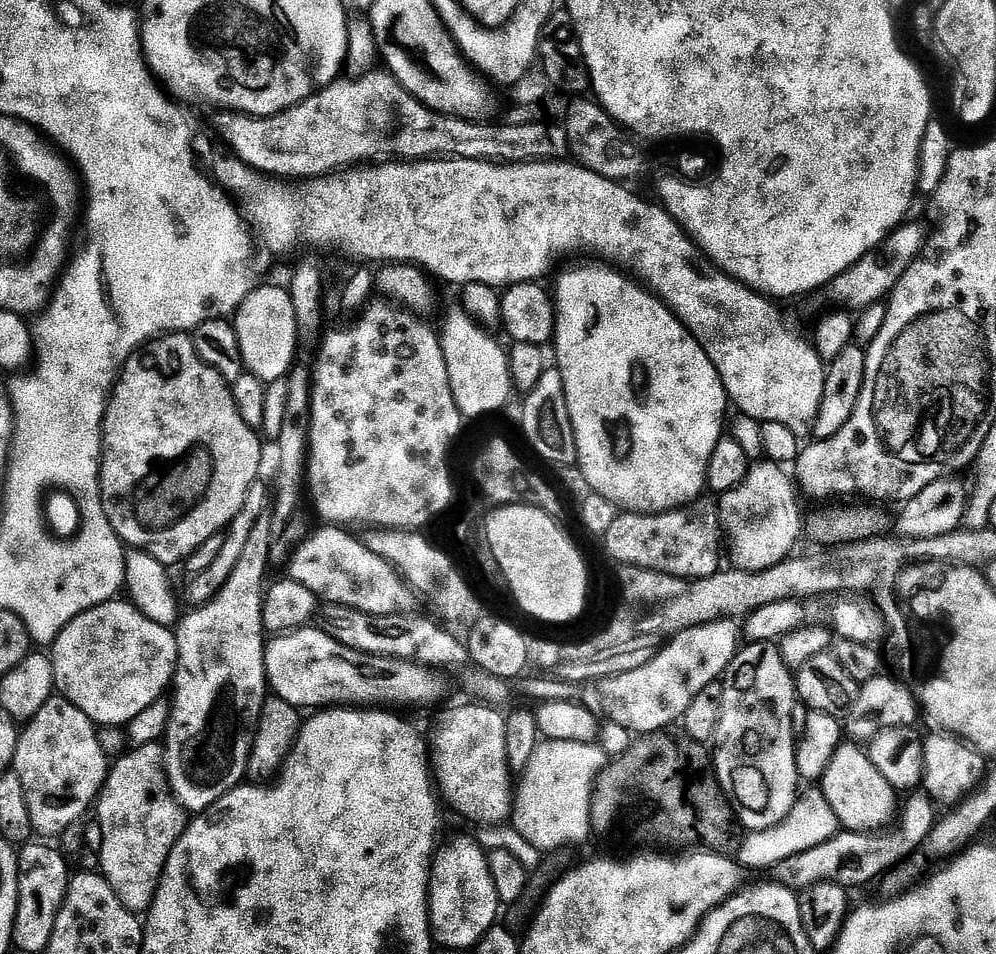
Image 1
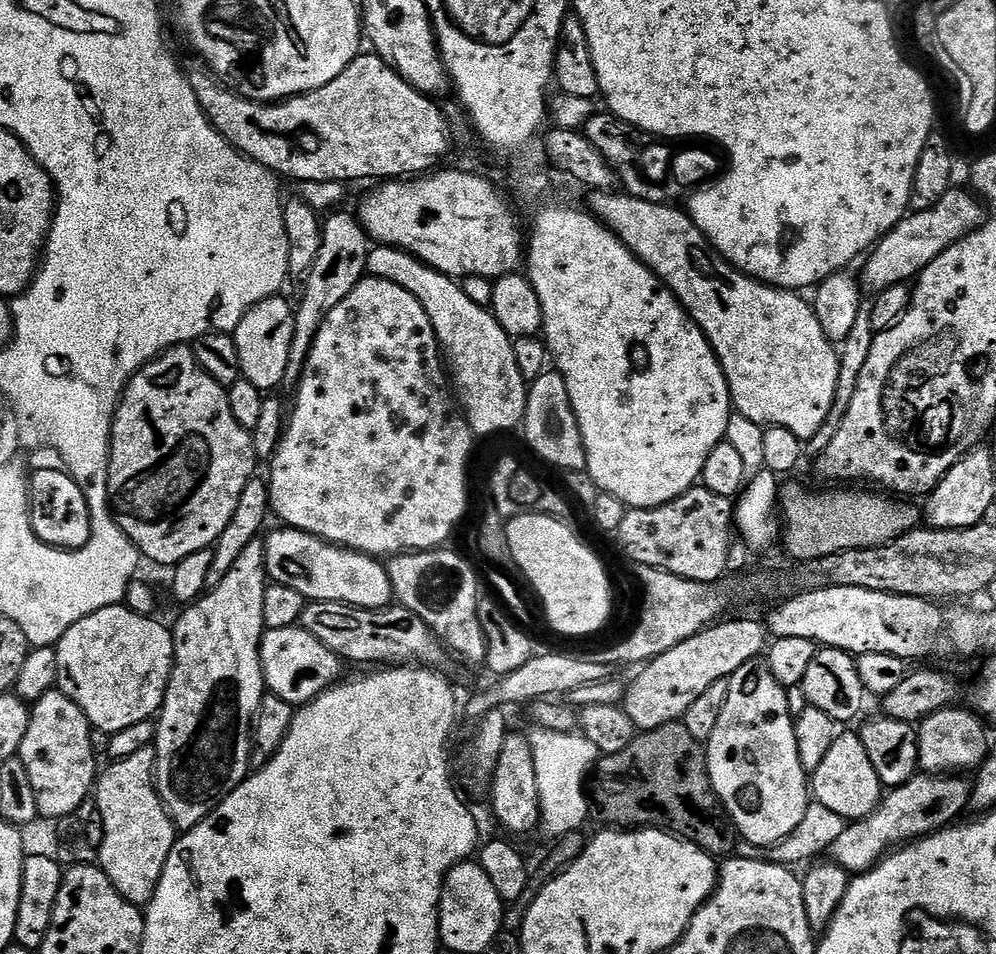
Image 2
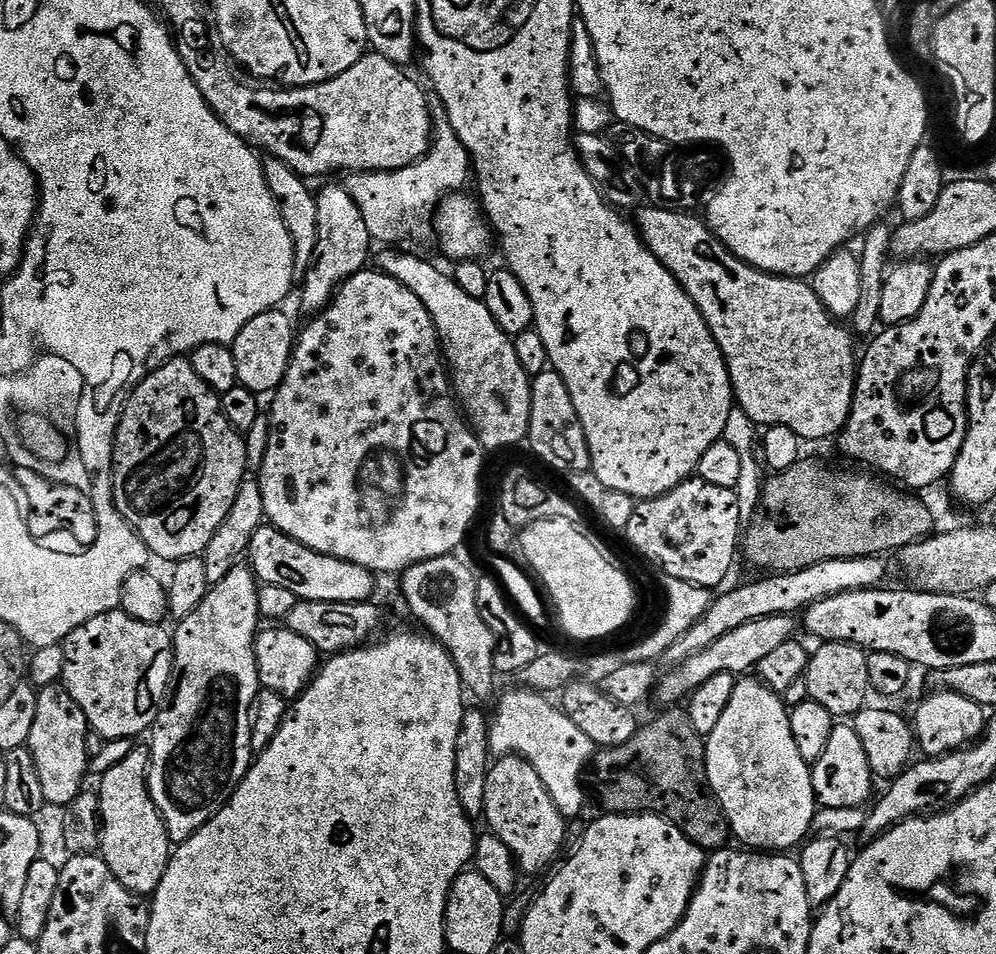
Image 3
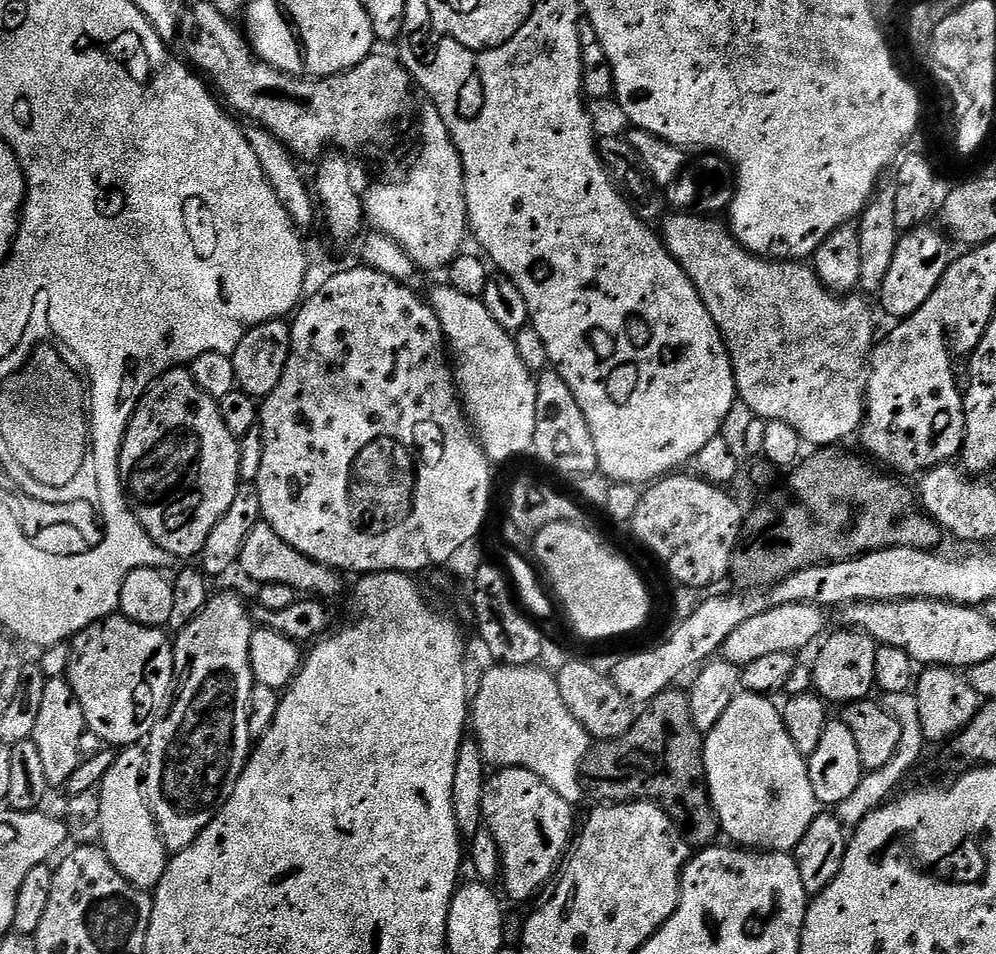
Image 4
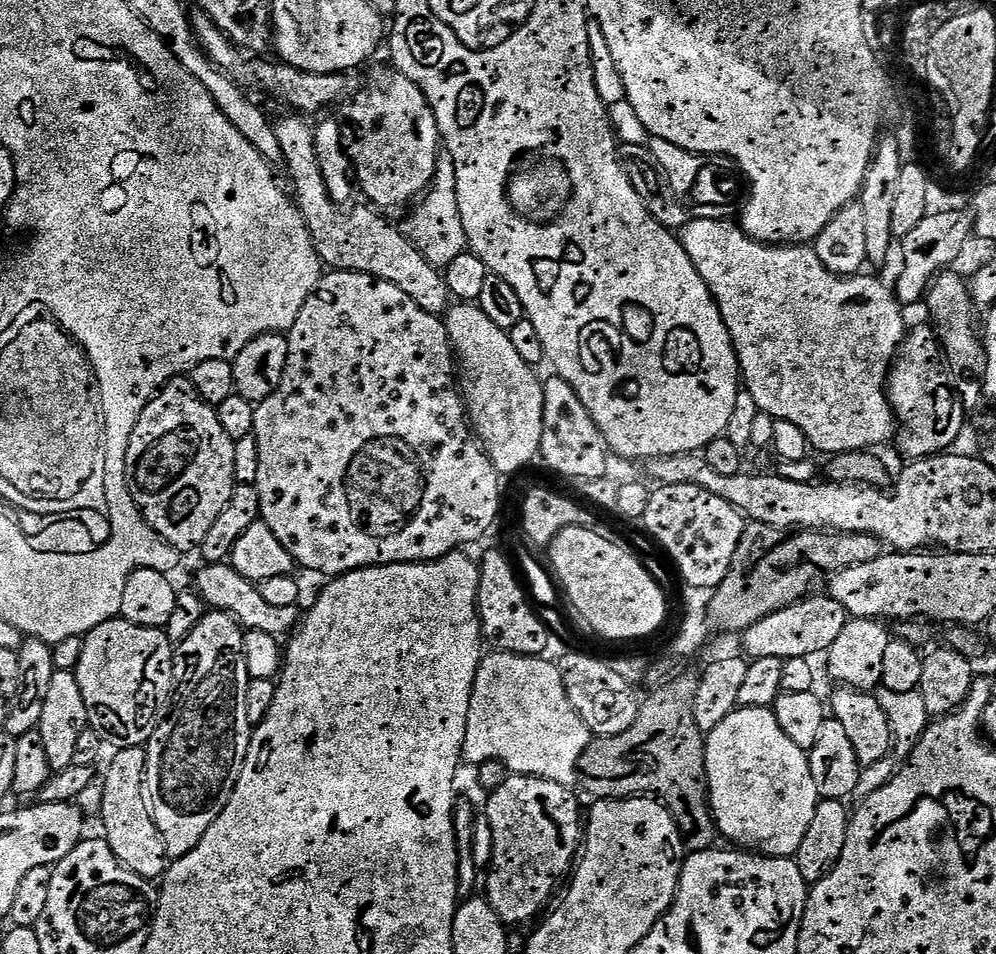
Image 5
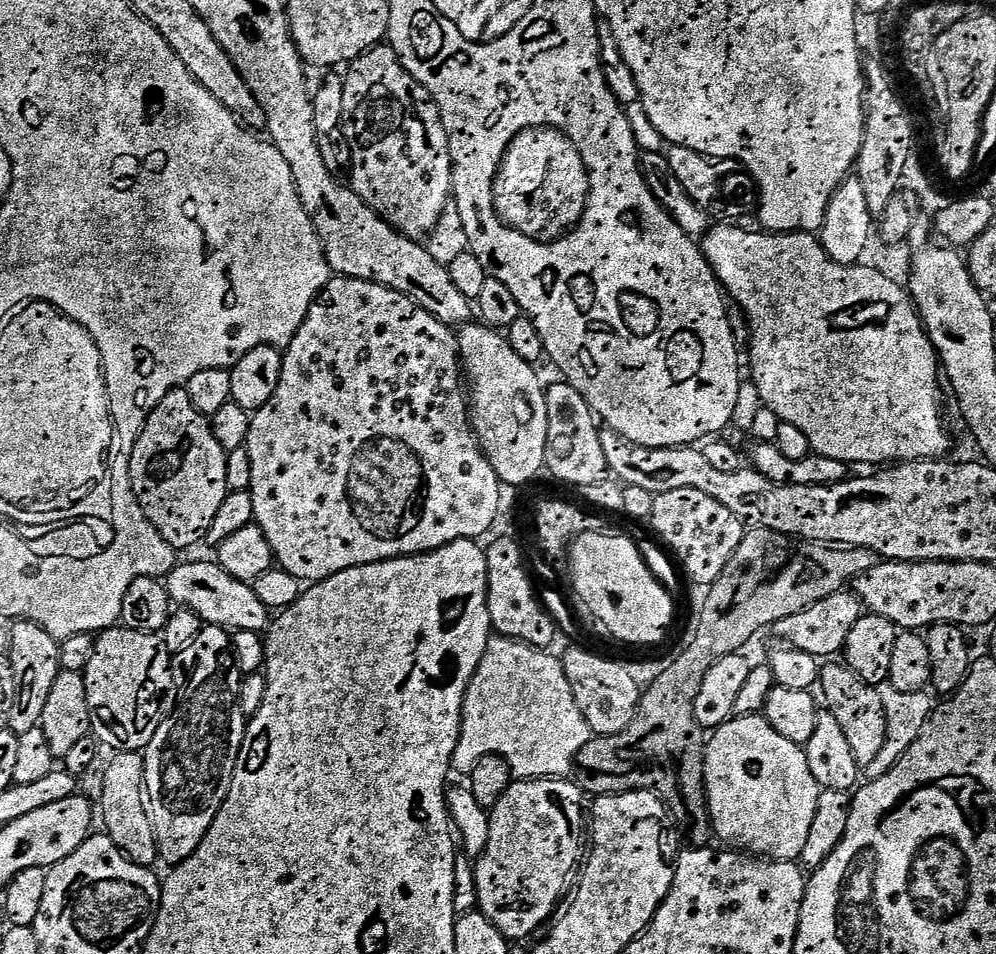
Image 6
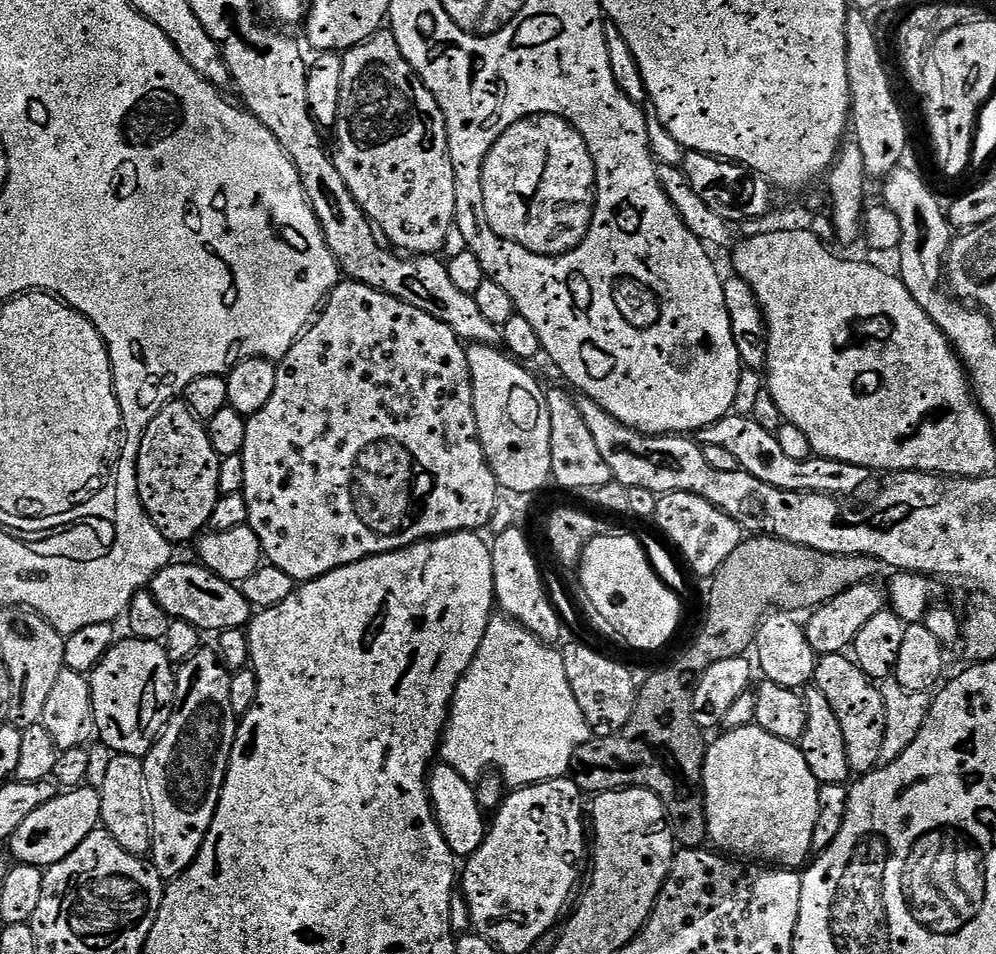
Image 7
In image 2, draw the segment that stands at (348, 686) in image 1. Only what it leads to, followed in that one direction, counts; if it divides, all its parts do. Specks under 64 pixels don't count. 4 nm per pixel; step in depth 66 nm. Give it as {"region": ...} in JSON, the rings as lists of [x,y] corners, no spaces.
{"region":[[[299,626],[267,629],[260,640],[260,661],[265,689],[293,706],[309,704],[341,679],[340,657]]]}

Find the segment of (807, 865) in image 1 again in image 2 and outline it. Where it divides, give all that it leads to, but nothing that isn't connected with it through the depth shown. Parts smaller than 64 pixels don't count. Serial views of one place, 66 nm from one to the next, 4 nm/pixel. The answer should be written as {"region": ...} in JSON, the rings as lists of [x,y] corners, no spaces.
{"region":[[[956,774],[911,776],[906,783],[891,789],[869,816],[845,826],[830,845],[831,859],[842,865],[849,874],[859,874],[879,864],[893,846],[919,840],[951,825],[959,817],[956,815],[970,802],[969,781],[960,779],[964,778]]]}

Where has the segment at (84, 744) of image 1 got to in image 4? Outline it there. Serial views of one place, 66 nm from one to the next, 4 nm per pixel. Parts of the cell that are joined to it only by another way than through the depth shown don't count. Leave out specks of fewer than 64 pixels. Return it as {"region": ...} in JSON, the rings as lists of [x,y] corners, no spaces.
{"region":[[[45,679],[42,706],[38,706],[38,722],[34,722],[31,740],[36,743],[38,755],[42,758],[42,771],[49,786],[67,785],[68,779],[79,768],[82,761],[80,739],[83,736],[86,736],[86,725],[82,706],[67,679]]]}

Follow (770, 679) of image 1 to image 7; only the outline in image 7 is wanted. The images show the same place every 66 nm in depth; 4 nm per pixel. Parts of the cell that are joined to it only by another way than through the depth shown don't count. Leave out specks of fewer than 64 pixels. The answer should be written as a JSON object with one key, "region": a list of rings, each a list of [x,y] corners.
{"region":[[[755,726],[733,728],[723,734],[713,744],[711,741],[704,753],[702,791],[711,843],[736,858],[755,858],[772,866],[799,869],[812,852],[821,784],[810,774],[806,758],[793,741],[774,738],[774,734],[766,734],[766,730]]]}

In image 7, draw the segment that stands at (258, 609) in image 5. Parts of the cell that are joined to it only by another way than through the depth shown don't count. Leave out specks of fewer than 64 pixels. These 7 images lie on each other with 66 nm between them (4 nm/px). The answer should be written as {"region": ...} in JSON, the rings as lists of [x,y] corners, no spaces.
{"region":[[[199,562],[169,564],[152,578],[150,591],[167,617],[185,620],[204,634],[219,634],[231,628],[247,629],[254,615],[252,603],[244,597],[239,586],[223,580]]]}

